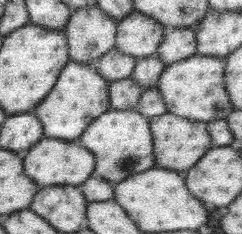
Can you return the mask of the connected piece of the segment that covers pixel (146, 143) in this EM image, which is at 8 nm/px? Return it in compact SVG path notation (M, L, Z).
M110 109L91 122L74 142L84 146L86 150L94 154L95 168L92 176L104 178L115 186L131 175L155 167L153 135L149 121L149 118L132 109Z

